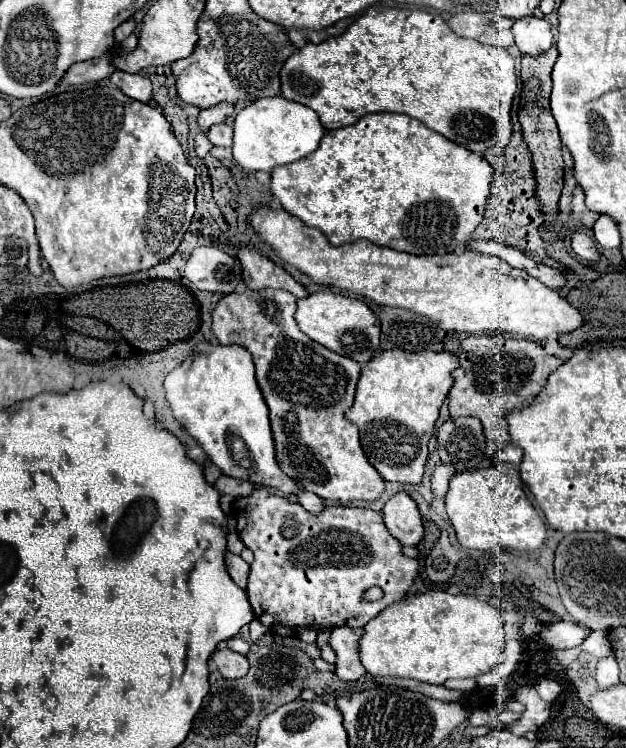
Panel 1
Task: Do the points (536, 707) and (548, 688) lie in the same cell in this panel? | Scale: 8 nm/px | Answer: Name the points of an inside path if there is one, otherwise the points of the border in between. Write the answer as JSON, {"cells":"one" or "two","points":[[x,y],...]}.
{"cells":"two","points":[[534,686],[534,688],[537,690],[537,693],[539,693],[539,695],[545,701],[548,701],[551,704]]}

